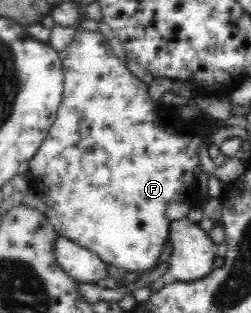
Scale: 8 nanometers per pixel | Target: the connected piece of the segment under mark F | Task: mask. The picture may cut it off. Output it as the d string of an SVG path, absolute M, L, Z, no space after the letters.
M99 30L78 31L72 42L58 54L64 76L63 100L57 112L55 122L48 130L44 142L42 142L30 161L28 170L32 174L30 187L46 204L44 213L60 237L67 238L87 248L90 252L97 254L104 262L115 265L119 270L129 272L150 270L156 264L162 248L168 241L168 226L170 226L170 223L186 217L190 208L198 206L199 193L196 187L196 172L199 164L199 149L201 145L206 145L207 148L213 150L213 152L215 151L212 145L212 136L222 127L223 123L214 121L214 119L210 120L202 115L196 120L185 121L179 114L176 114L175 108L168 108L160 100L154 100L148 95L149 85L146 85L144 81L133 75L126 67L125 61L122 61L112 53L111 46Z

